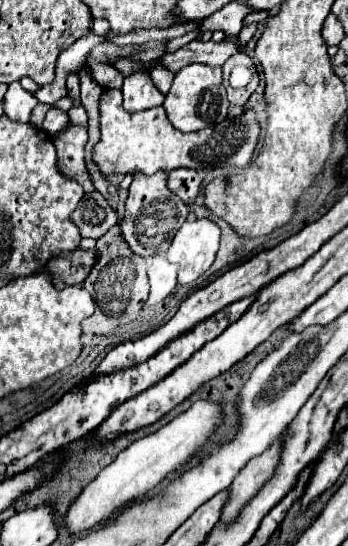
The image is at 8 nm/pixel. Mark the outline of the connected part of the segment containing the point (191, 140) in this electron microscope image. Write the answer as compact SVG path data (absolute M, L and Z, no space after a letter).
M105 90L101 96L101 140L95 146L93 152L93 160L99 164L99 170L107 176L113 172L121 172L121 174L133 174L133 172L143 172L143 174L155 174L157 170L175 170L175 168L193 168L193 170L217 170L217 168L245 168L251 162L251 156L255 152L257 146L257 138L261 132L261 124L257 120L257 114L253 108L247 108L239 120L235 118L227 118L219 124L213 124L211 128L203 128L199 132L189 132L183 134L177 128L173 128L173 124L169 122L165 108L157 106L157 108L149 108L143 112L135 112L129 114L123 108L123 96L121 90Z

